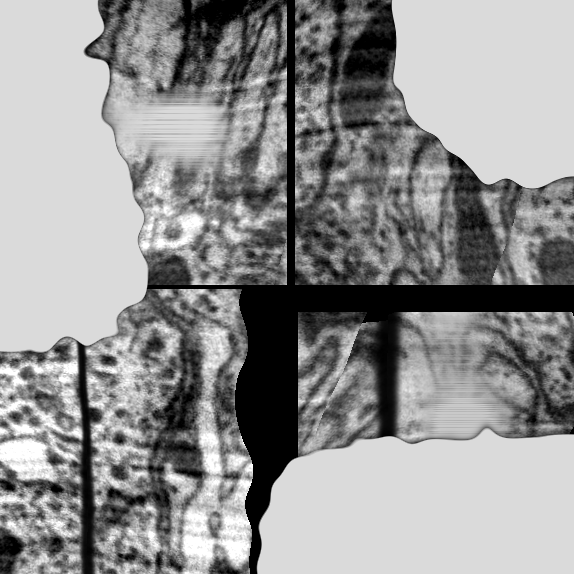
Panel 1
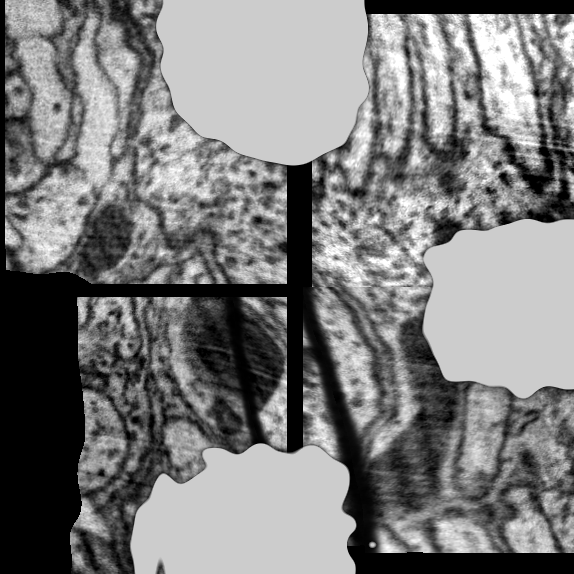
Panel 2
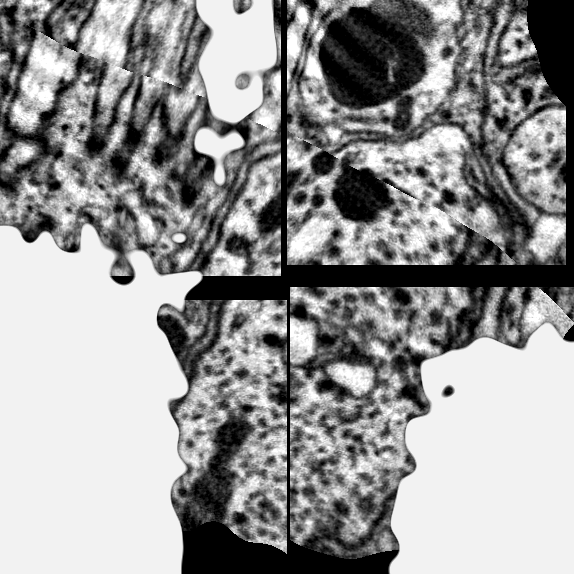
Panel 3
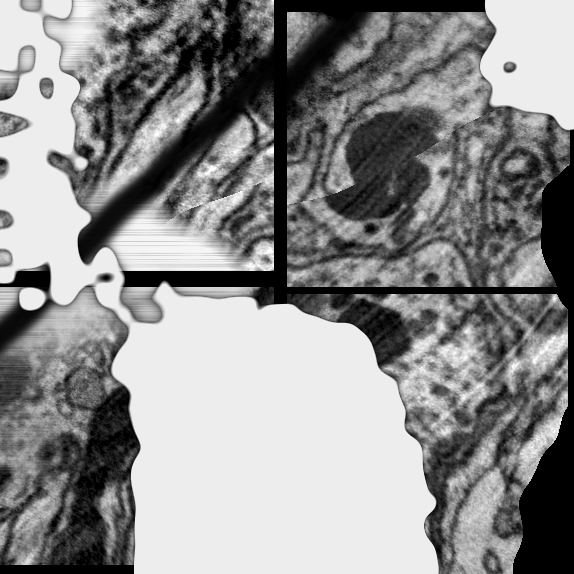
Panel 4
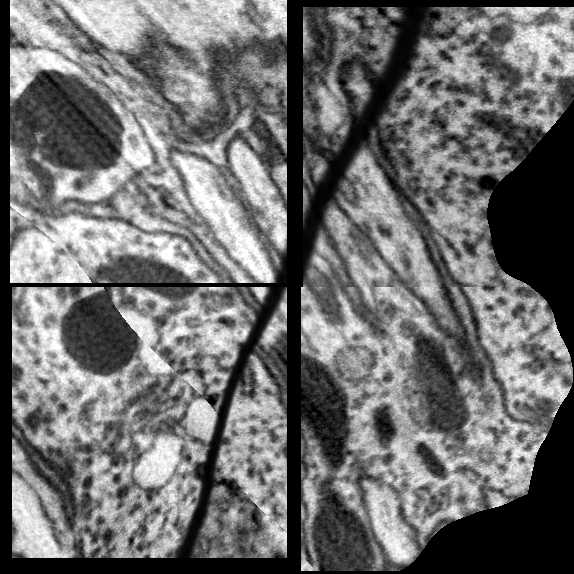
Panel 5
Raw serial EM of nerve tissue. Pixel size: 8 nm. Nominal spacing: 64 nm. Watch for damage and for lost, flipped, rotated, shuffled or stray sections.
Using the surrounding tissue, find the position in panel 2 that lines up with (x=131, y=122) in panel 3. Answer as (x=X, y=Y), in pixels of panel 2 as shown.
(x=412, y=197)

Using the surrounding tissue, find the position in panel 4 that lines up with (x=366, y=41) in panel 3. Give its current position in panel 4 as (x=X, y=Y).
(x=392, y=141)

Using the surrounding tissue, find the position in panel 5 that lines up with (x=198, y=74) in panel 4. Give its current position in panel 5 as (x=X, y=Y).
(x=345, y=53)

